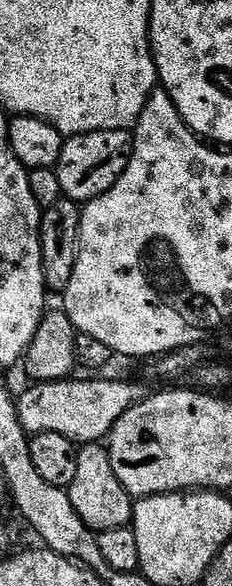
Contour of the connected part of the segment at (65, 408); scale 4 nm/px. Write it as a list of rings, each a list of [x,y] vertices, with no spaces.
[[[79,377],[61,382],[37,382],[28,385],[23,395],[18,395],[19,423],[28,435],[57,432],[76,444],[99,444],[110,435],[117,420],[145,397],[141,387],[131,387],[127,382],[90,382]]]

